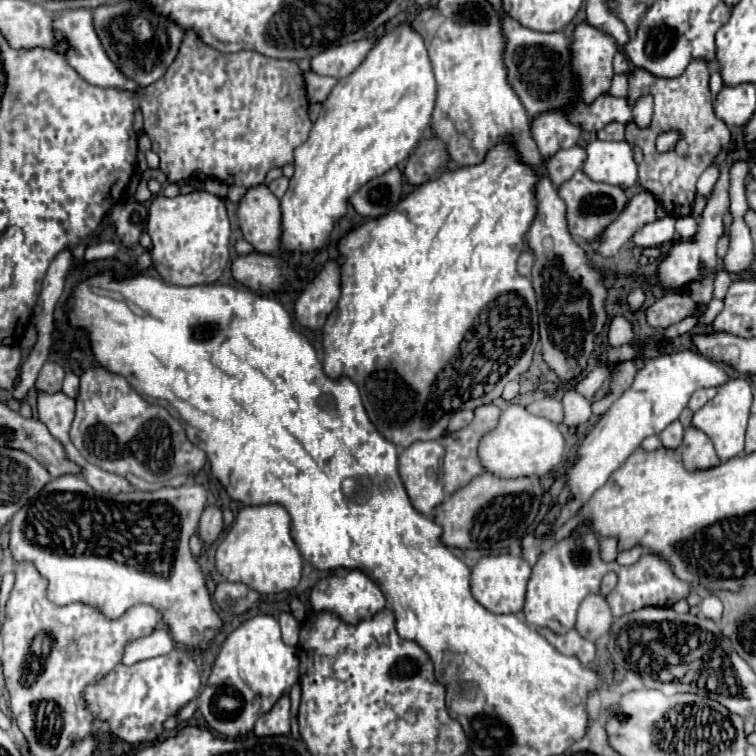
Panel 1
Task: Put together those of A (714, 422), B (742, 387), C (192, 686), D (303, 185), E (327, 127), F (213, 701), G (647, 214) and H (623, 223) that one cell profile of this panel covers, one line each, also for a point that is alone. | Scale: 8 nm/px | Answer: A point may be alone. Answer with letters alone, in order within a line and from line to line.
A B
C
D E
F
G H

